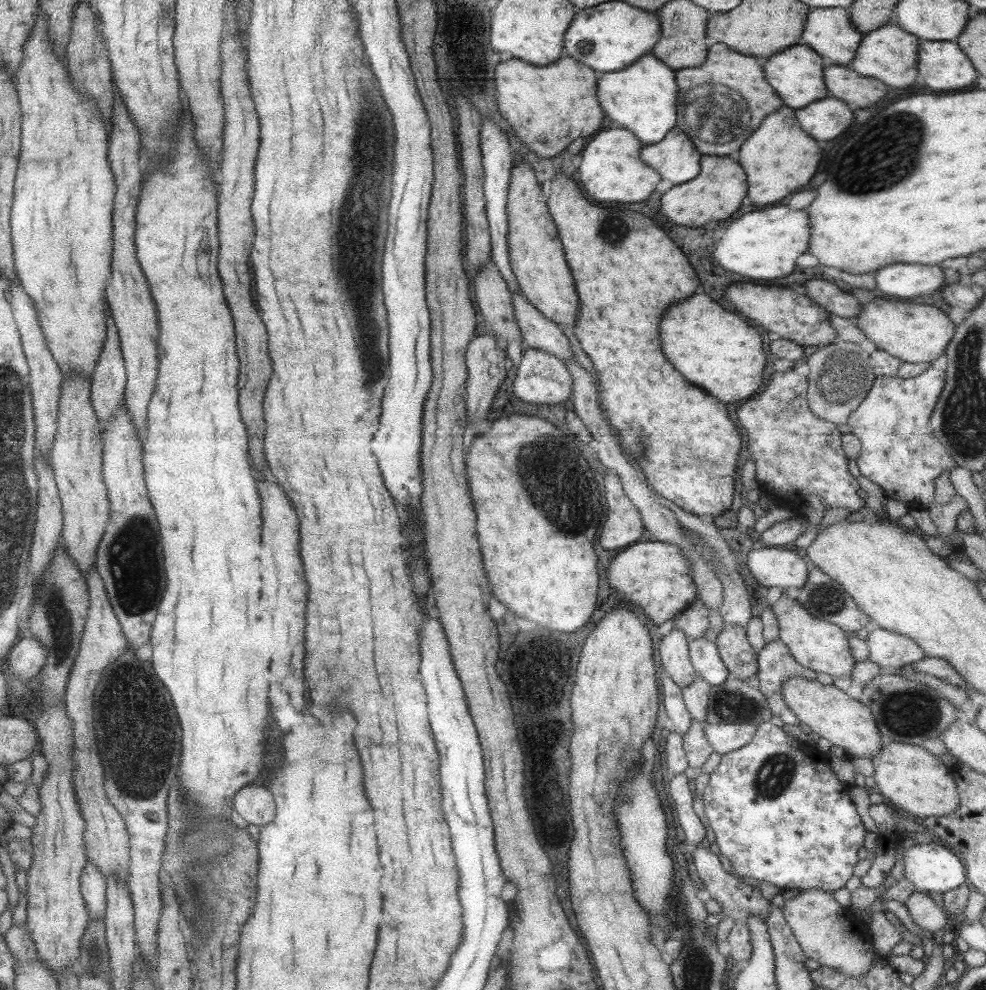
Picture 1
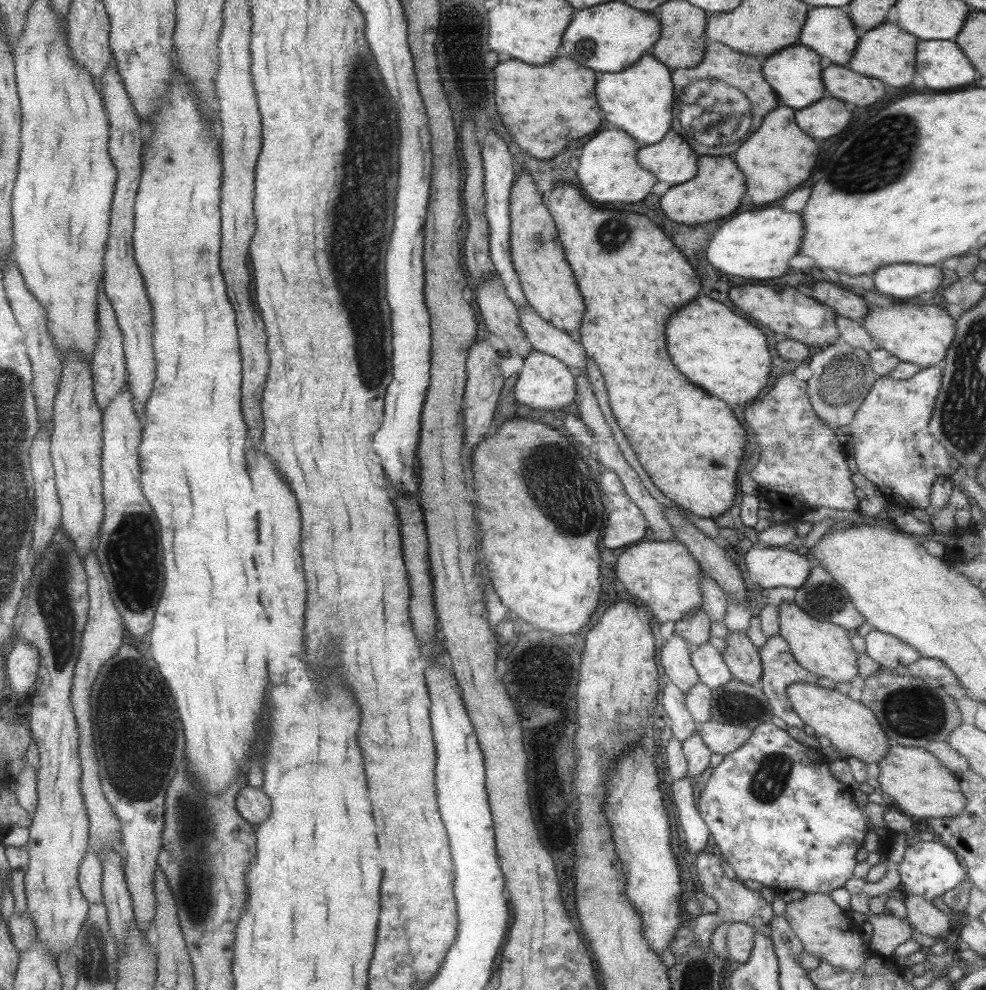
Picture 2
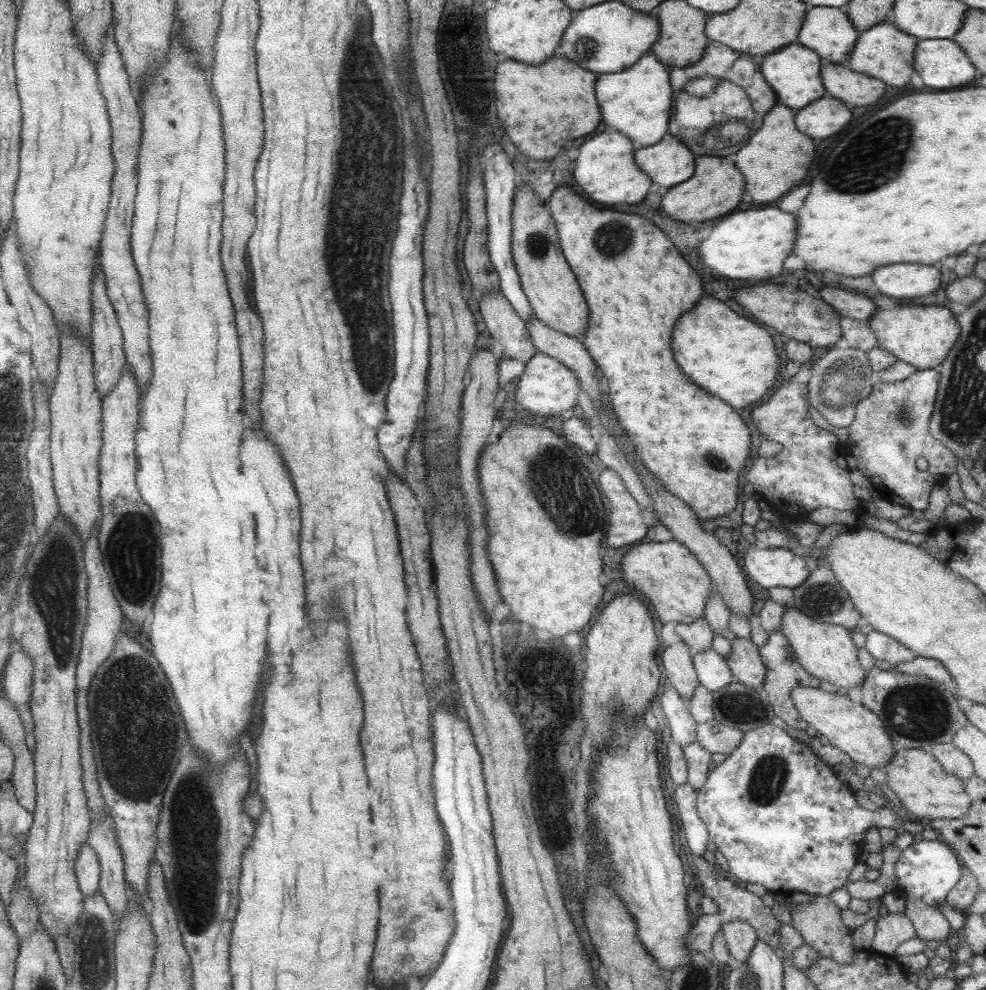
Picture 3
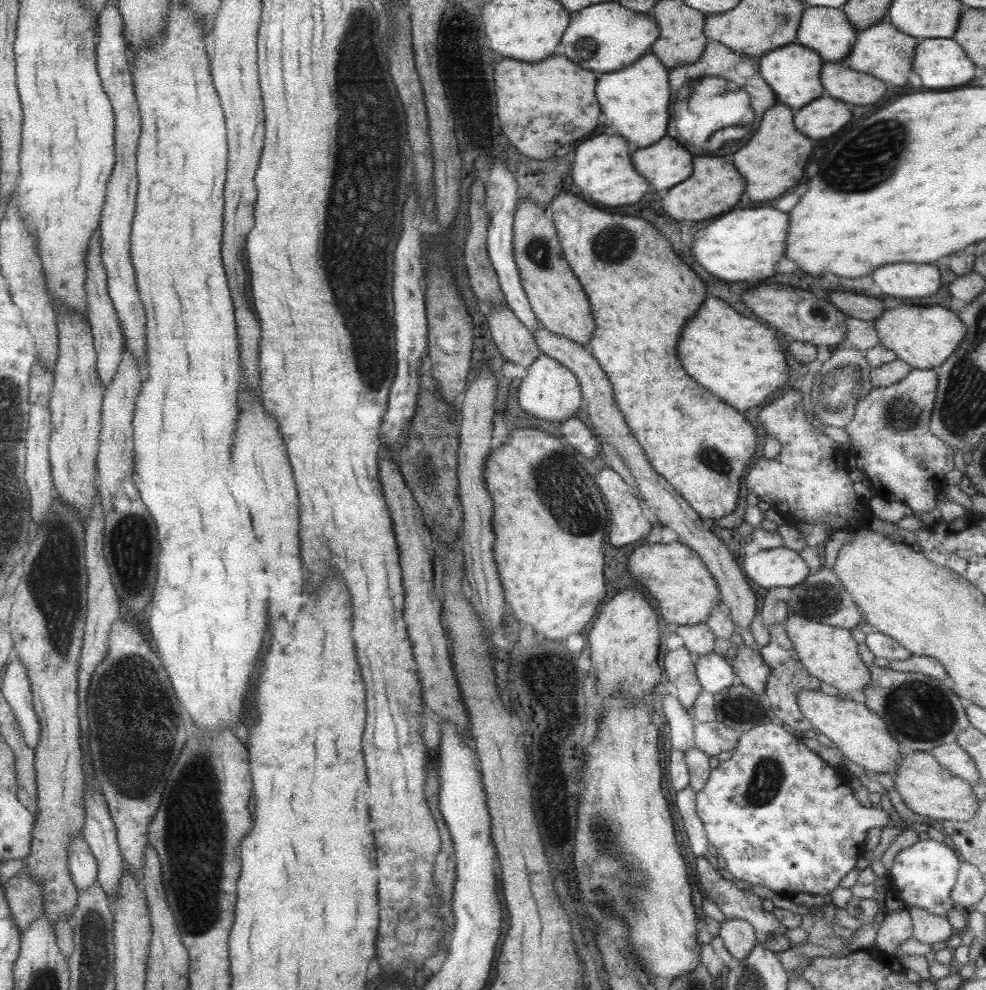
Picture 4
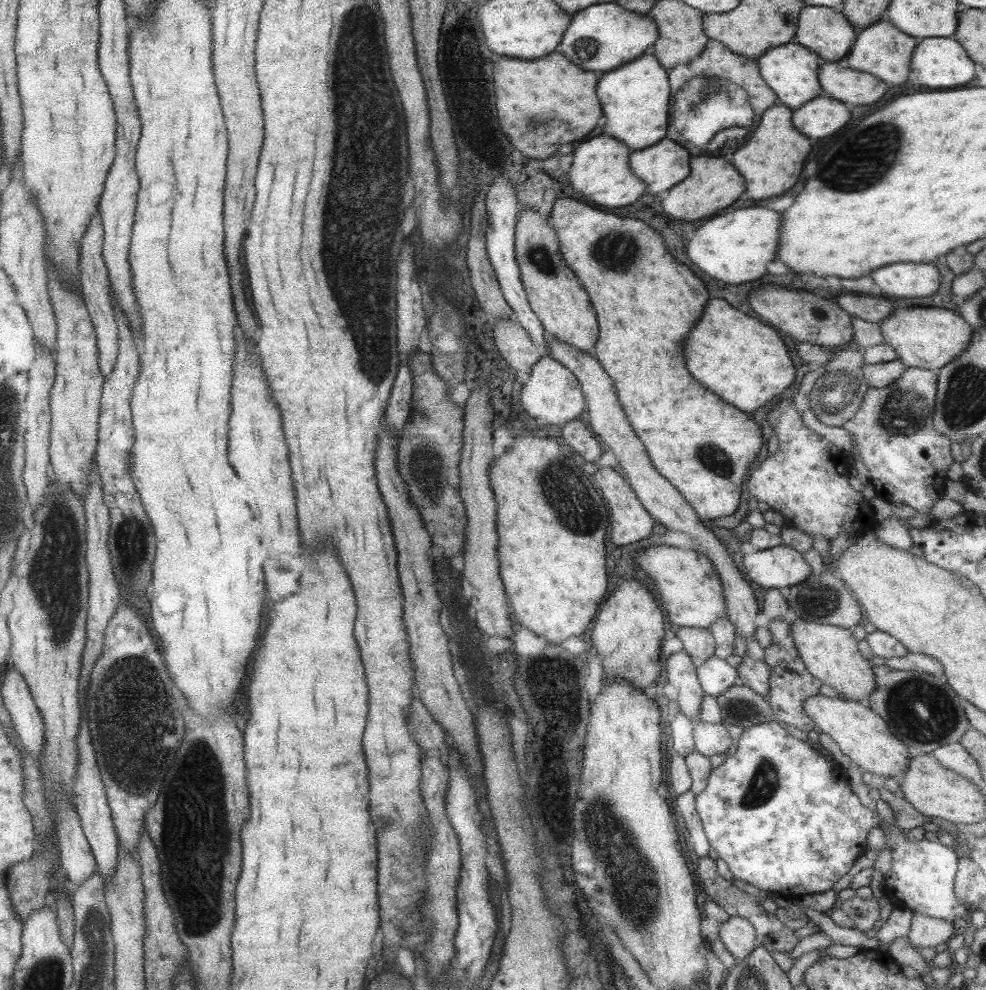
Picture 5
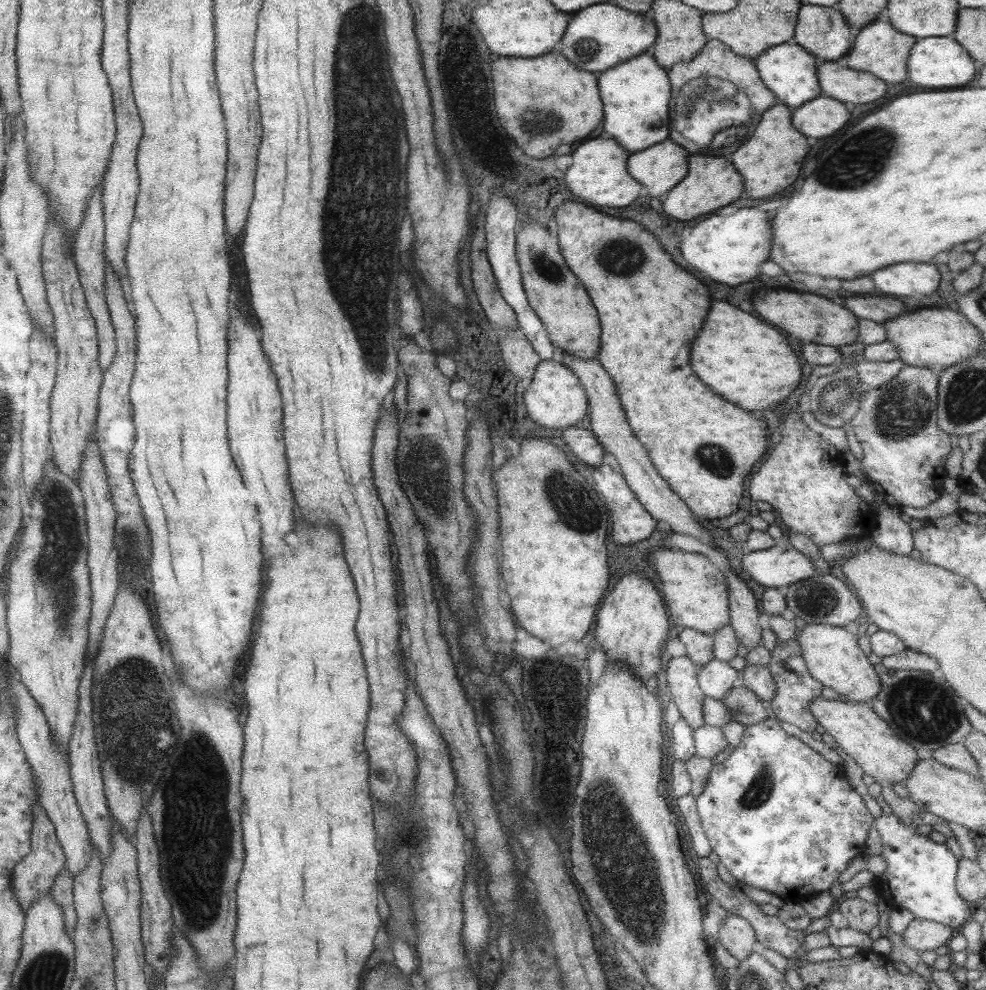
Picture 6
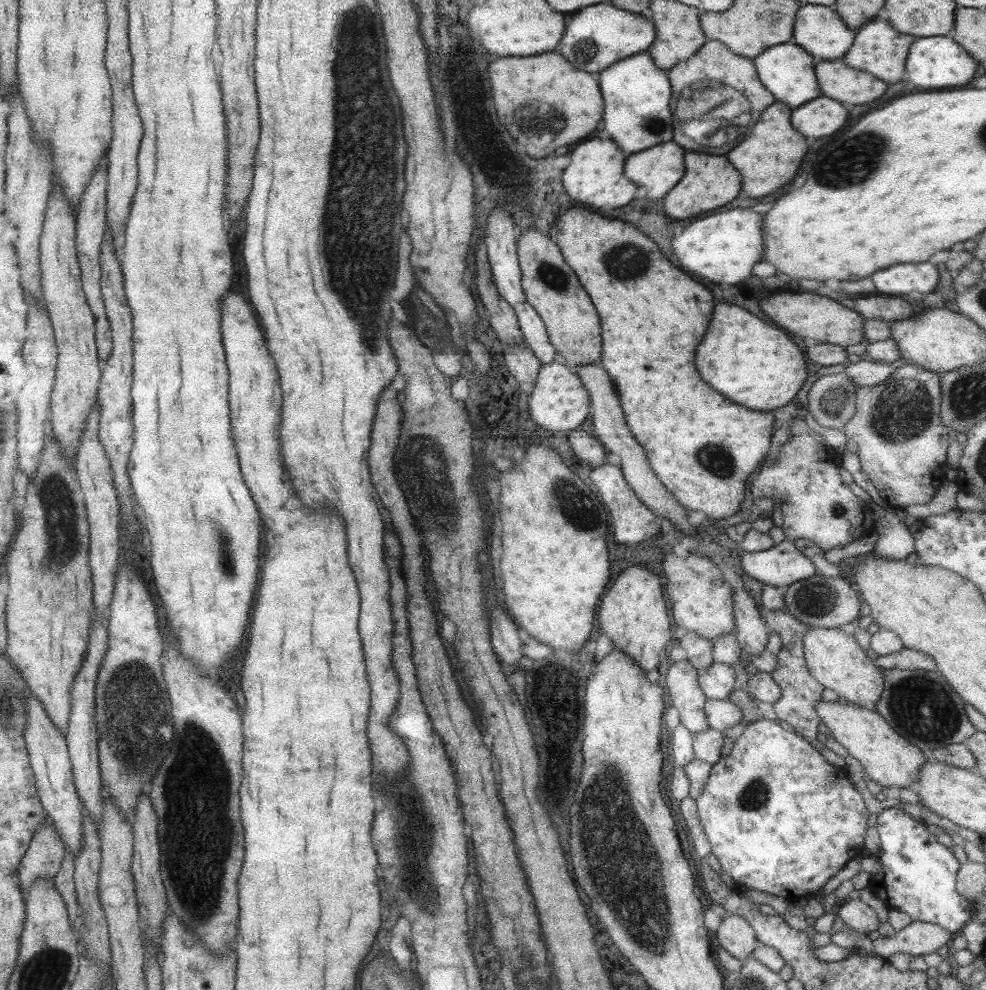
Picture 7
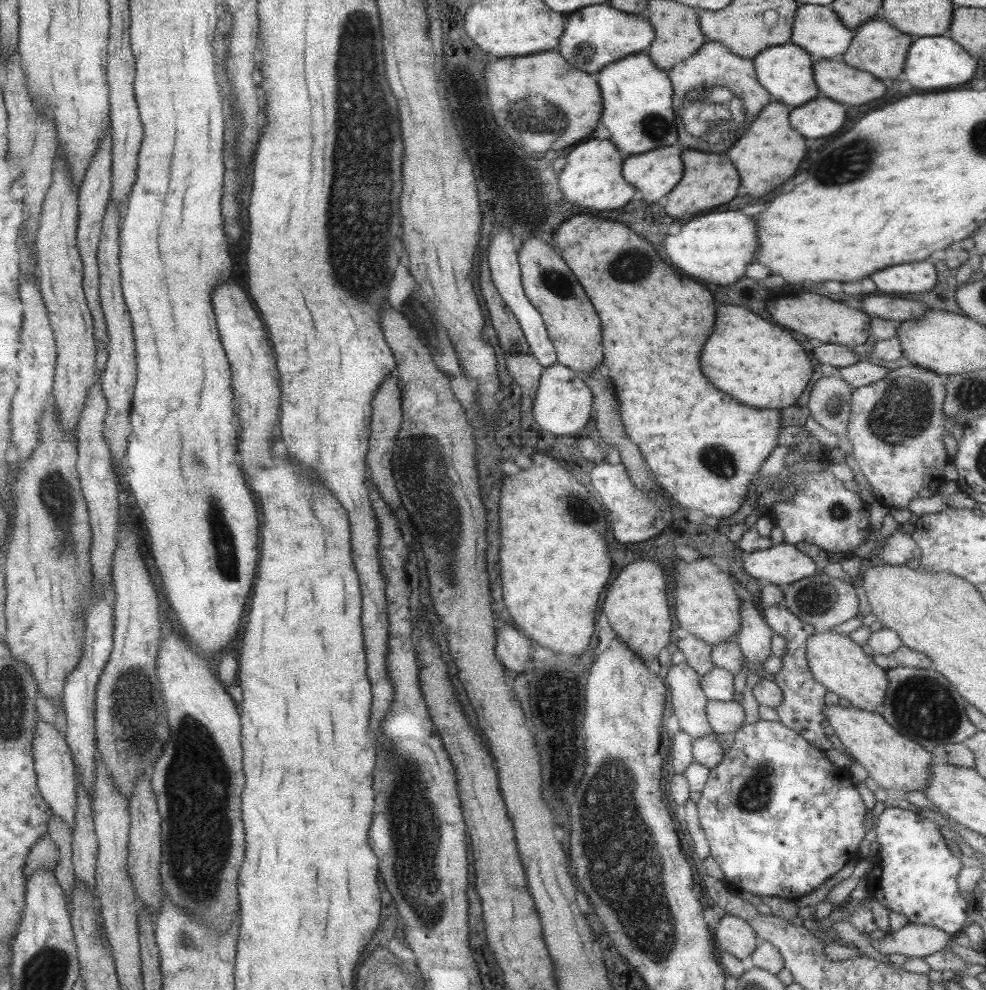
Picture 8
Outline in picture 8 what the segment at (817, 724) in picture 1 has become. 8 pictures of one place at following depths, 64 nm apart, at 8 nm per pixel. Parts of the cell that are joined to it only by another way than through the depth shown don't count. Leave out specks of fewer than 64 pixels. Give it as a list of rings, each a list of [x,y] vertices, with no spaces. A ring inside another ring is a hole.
[[[838,703],[823,705],[821,712],[827,730],[837,736],[844,750],[859,762],[869,778],[875,780],[879,787],[894,788],[904,792],[925,788],[928,770],[935,761],[931,751],[899,734],[877,712],[869,712],[853,706],[840,706]]]

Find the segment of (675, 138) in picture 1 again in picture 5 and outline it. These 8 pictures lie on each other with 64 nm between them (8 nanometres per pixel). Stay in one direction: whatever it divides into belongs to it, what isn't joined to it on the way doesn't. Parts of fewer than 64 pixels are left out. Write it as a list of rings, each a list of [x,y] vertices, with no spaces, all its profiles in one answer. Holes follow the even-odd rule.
[[[663,137],[655,144],[631,152],[629,168],[647,184],[649,194],[669,190],[689,174],[689,153],[680,144]]]

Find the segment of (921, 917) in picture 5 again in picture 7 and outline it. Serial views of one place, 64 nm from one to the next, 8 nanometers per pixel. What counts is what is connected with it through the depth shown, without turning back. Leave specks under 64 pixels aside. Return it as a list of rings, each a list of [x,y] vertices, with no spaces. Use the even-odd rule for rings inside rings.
[[[912,920],[905,928],[896,931],[894,937],[879,936],[872,940],[872,947],[873,952],[882,957],[895,952],[922,955],[949,945],[953,935],[939,925]]]

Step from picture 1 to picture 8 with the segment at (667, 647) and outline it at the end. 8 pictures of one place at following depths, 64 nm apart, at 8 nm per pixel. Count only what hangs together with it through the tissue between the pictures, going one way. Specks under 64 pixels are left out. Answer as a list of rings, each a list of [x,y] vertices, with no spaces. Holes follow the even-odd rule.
[[[685,662],[673,664],[664,683],[671,693],[671,708],[678,720],[678,728],[692,738],[712,732],[706,719],[707,698],[702,691],[699,678]]]

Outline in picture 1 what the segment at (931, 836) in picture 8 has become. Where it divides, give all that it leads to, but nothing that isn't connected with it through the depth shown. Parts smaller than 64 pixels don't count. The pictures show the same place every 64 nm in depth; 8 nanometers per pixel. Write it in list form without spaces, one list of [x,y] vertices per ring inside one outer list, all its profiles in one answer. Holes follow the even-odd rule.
[[[936,839],[927,844],[915,843],[903,852],[902,861],[904,878],[920,893],[943,894],[967,882],[959,856]]]

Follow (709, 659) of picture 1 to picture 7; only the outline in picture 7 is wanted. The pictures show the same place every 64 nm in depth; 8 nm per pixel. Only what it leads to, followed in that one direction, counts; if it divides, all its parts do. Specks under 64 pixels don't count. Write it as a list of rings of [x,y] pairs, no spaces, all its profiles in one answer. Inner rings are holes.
[[[713,662],[697,673],[698,685],[707,699],[727,700],[728,692],[737,688],[736,668]]]

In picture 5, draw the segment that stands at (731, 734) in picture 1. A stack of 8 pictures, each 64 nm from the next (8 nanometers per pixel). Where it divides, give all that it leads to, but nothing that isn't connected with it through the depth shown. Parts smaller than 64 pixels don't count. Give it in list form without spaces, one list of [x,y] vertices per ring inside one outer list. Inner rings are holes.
[[[694,722],[692,727],[694,751],[706,757],[712,754],[724,754],[731,746],[732,740],[727,728],[721,722],[711,724],[708,722]]]

